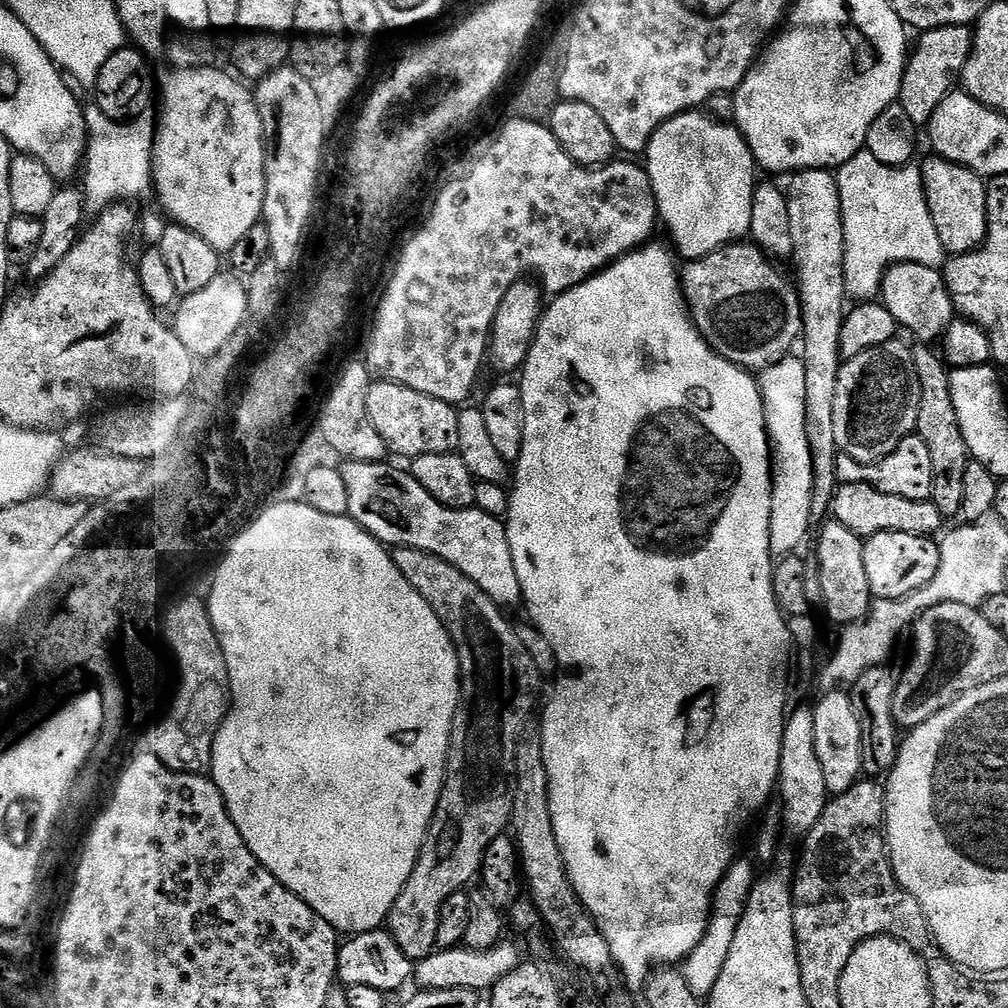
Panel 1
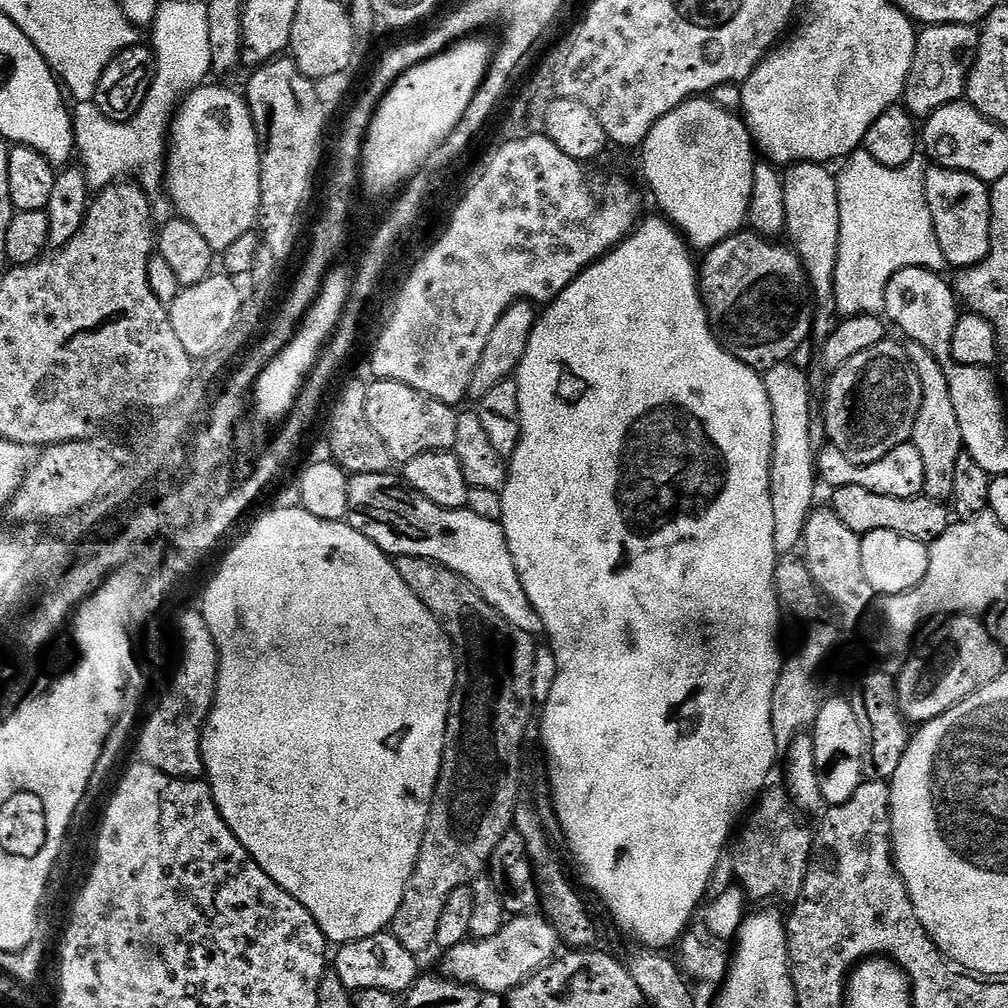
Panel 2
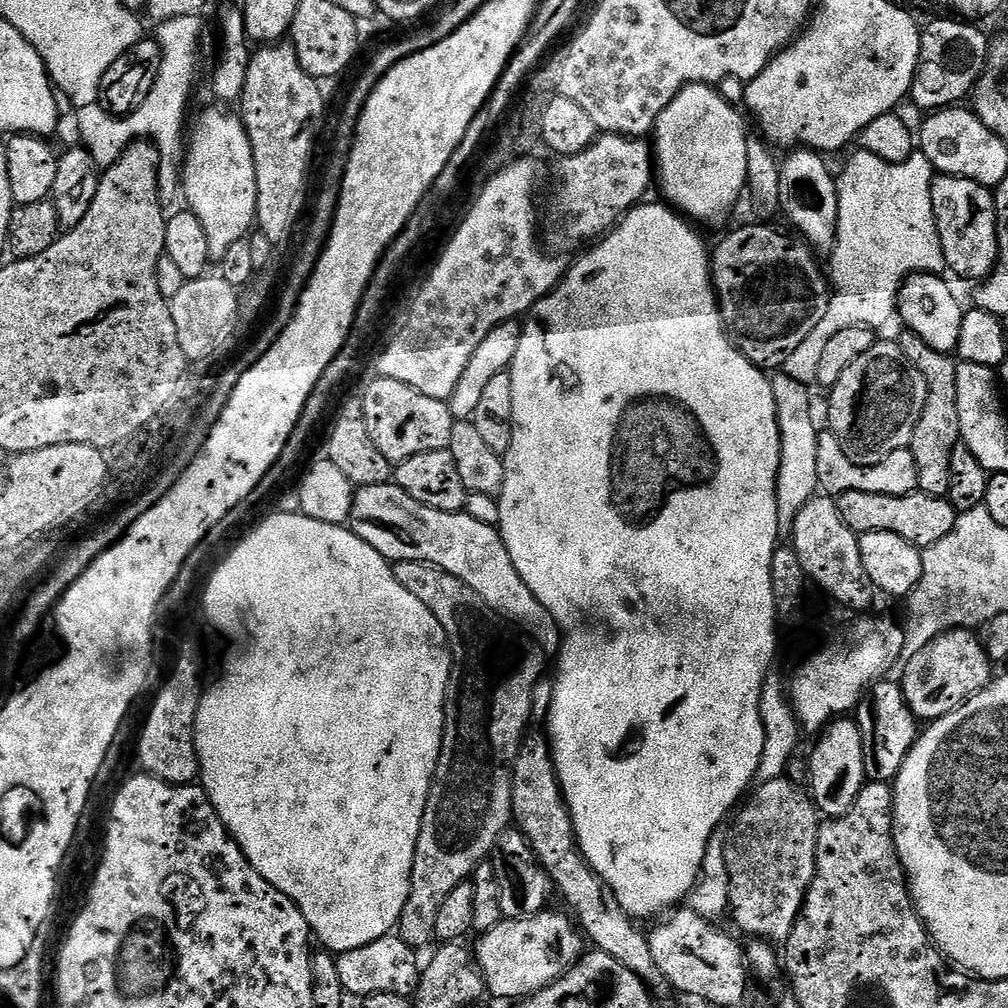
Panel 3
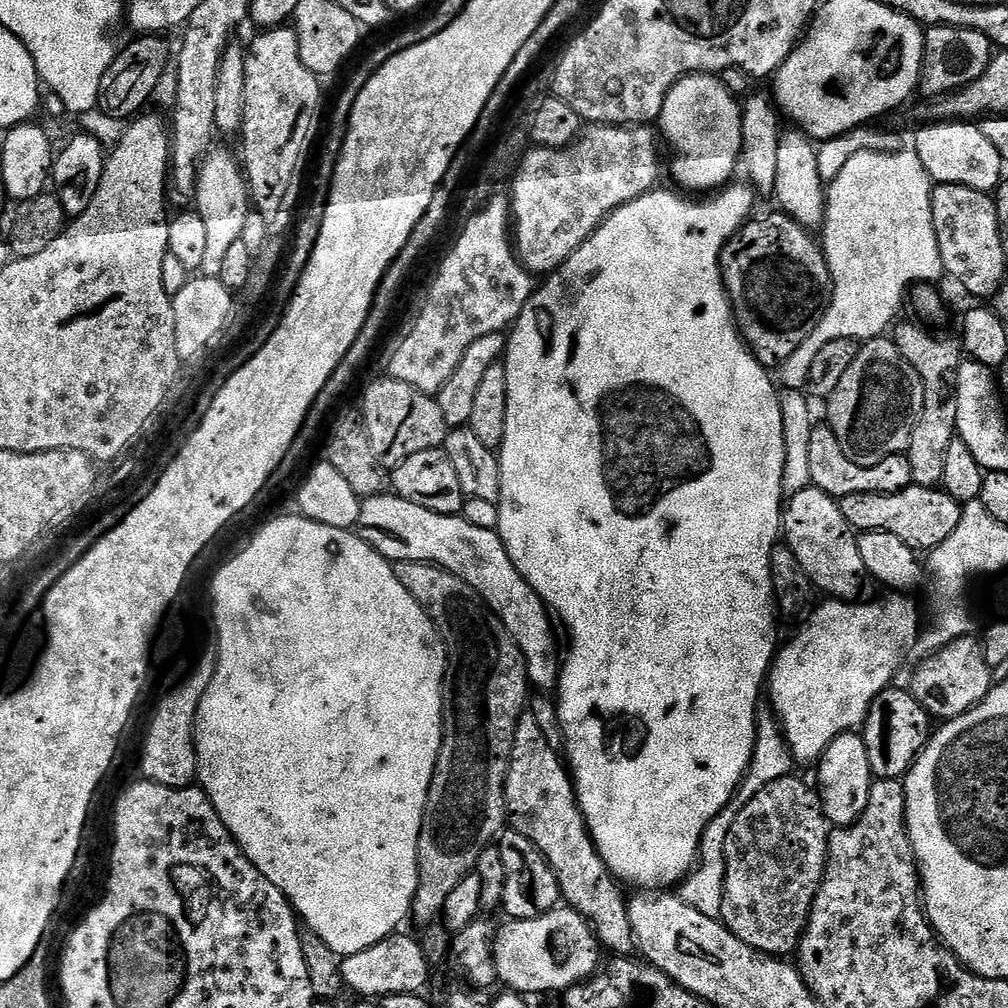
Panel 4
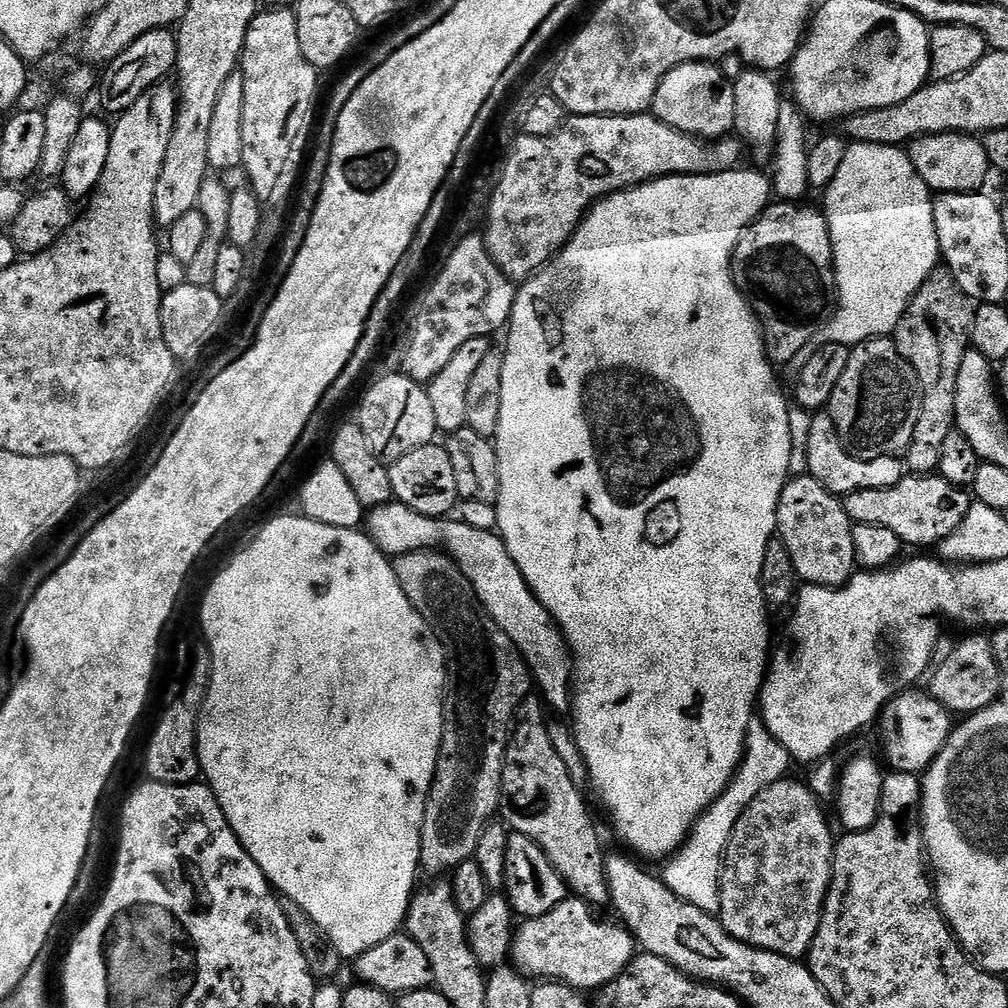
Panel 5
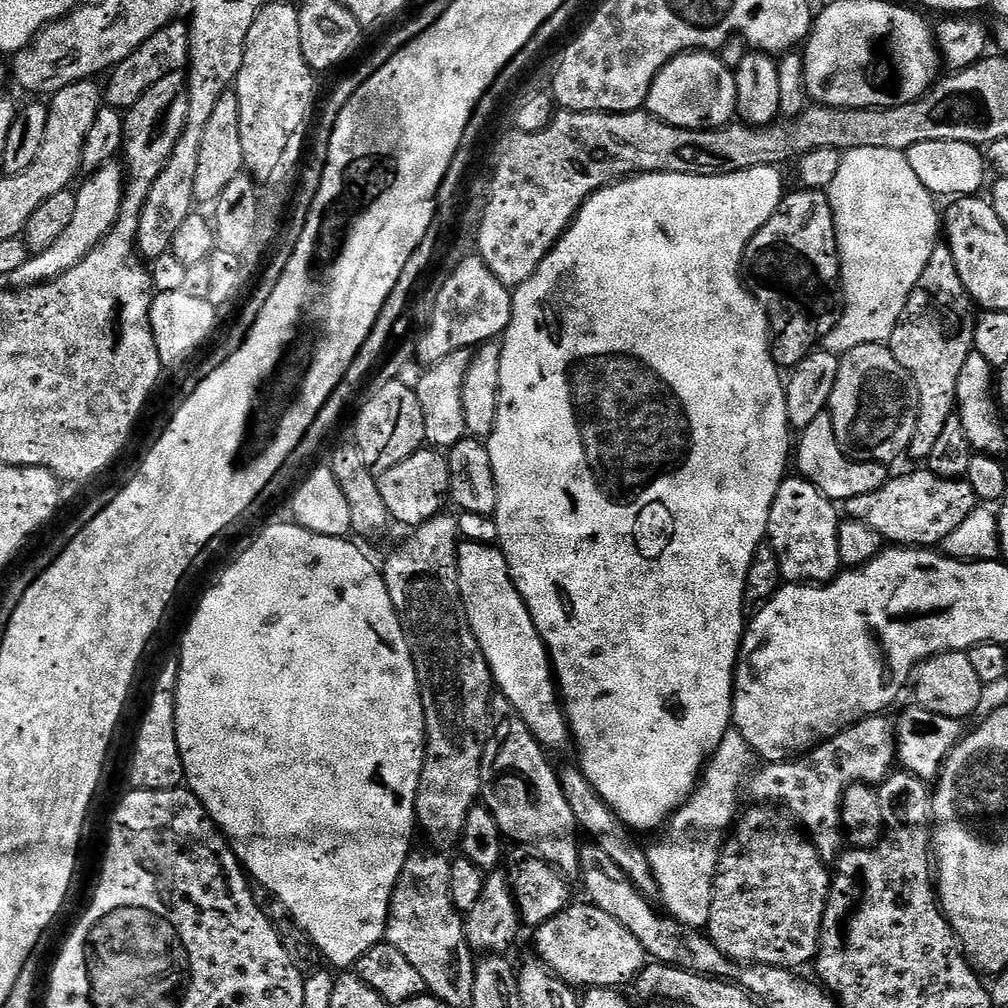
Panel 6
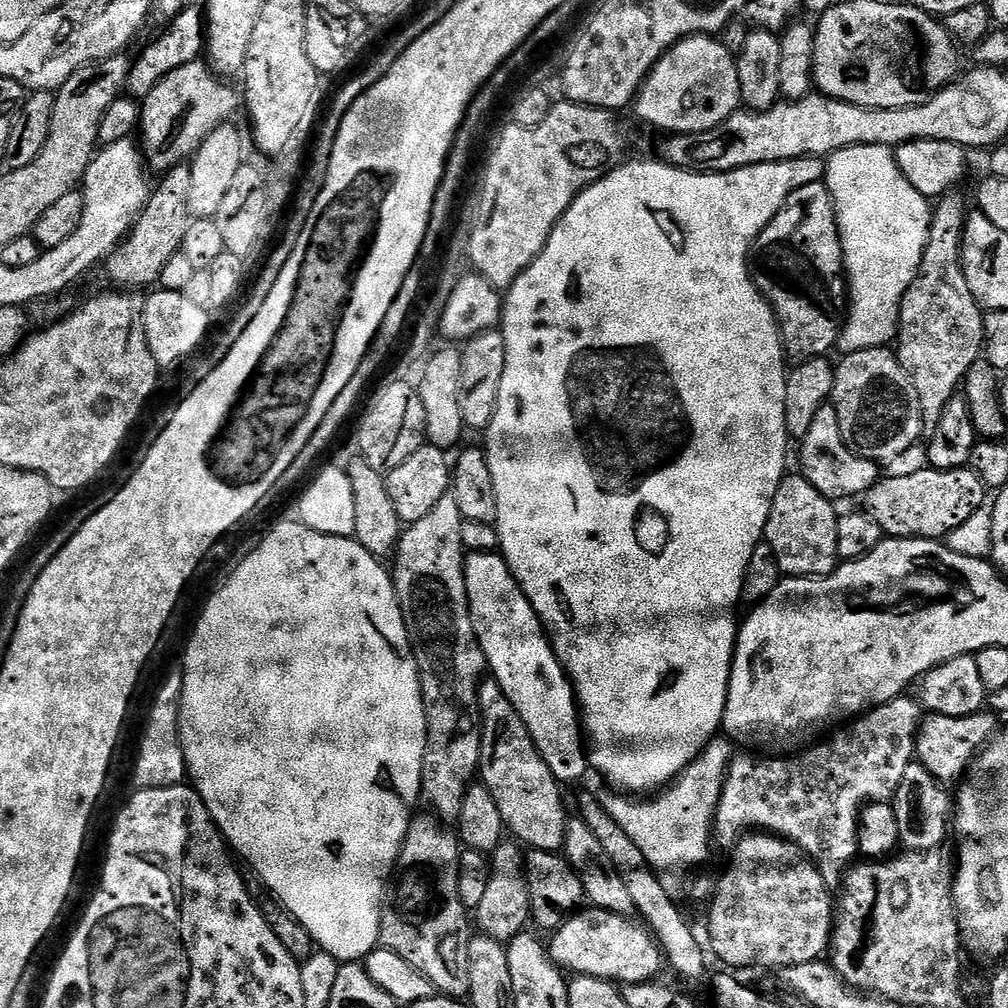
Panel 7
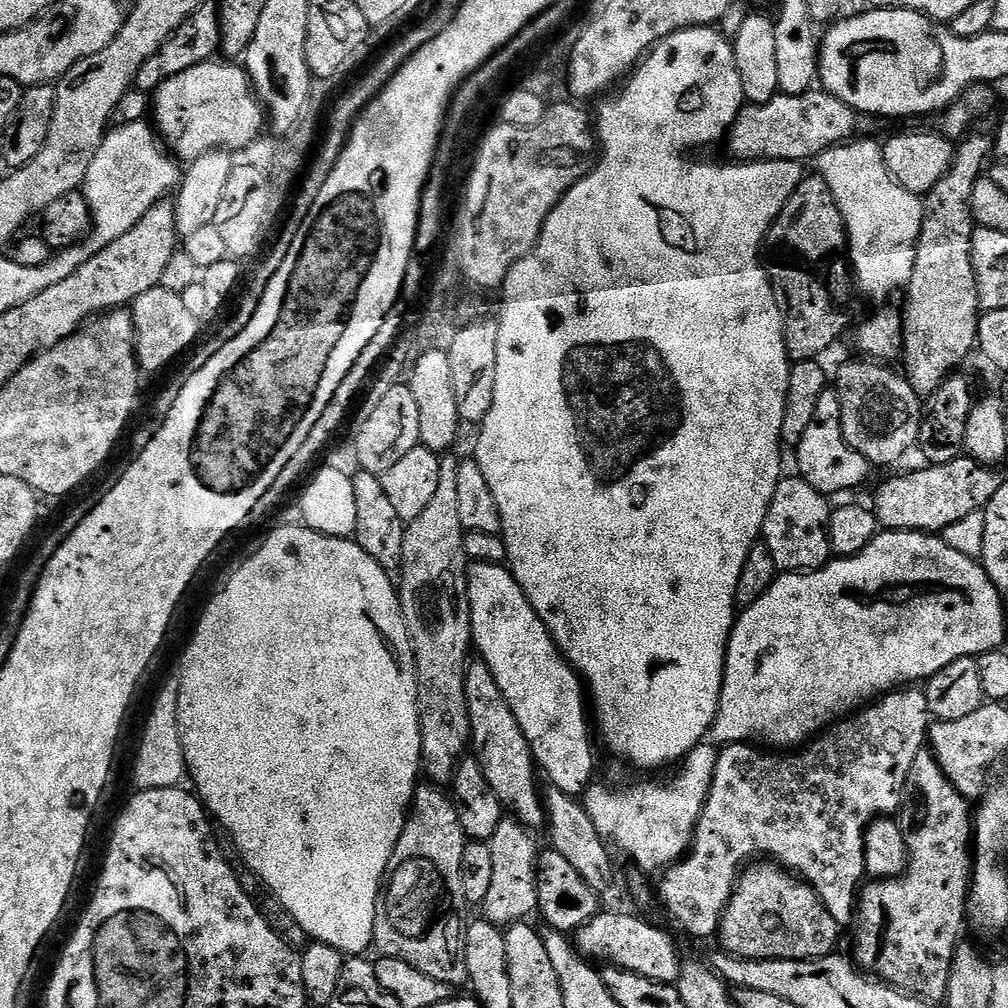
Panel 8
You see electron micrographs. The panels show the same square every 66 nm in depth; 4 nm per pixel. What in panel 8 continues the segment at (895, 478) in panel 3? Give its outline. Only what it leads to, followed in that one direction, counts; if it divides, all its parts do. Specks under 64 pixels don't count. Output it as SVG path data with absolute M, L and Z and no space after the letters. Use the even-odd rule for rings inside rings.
M825 390L822 398L818 398L818 406L814 410L814 419L810 421L810 426L806 429L806 435L802 442L795 445L796 468L795 471L814 490L823 492L825 496L835 497L835 492L848 492L851 488L860 488L868 480L870 465L858 450L854 450L842 434L839 415L834 414L834 410L840 407L840 396L834 390Z

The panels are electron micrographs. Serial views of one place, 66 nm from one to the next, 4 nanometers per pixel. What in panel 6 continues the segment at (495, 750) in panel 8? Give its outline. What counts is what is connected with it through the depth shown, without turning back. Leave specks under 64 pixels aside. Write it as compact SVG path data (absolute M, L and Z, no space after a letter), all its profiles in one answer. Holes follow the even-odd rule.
M509 714L501 724L499 721L498 728L509 732L496 752L496 781L490 784L490 807L500 831L509 841L517 840L517 845L527 846L565 877L572 878L582 868L582 832L576 822L576 811L560 785L557 765L548 761L549 753L529 731L522 717Z

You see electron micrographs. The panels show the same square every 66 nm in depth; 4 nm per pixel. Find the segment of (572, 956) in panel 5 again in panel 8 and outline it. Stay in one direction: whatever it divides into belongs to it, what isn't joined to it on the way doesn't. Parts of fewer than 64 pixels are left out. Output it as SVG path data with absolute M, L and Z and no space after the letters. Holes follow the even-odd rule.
M601 910L574 933L574 945L581 956L589 961L605 960L605 965L624 968L627 972L650 978L659 984L675 985L680 977L682 957L676 944L660 928L631 916L628 912Z

